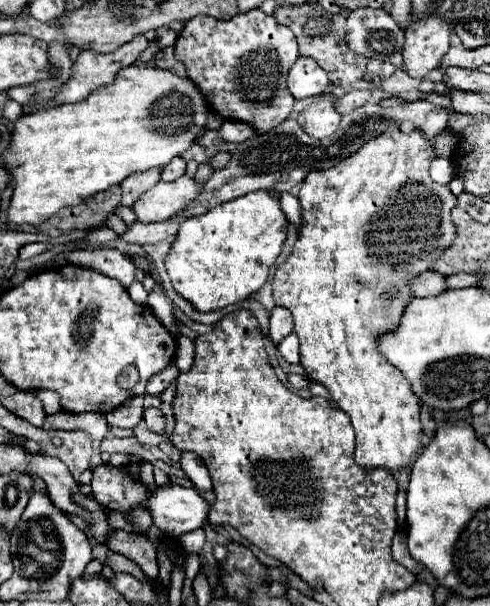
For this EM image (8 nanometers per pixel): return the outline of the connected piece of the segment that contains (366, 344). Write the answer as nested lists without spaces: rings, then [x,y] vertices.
[[[392,127],[384,135],[368,141],[364,147],[360,147],[352,157],[340,161],[338,165],[322,171],[312,171],[302,183],[302,189],[298,193],[298,201],[302,207],[302,225],[298,231],[298,241],[294,245],[294,251],[286,259],[284,265],[278,267],[272,287],[274,287],[274,303],[280,307],[286,307],[292,311],[294,317],[294,333],[300,339],[300,365],[306,369],[308,377],[312,381],[320,381],[324,387],[328,387],[332,399],[338,403],[338,407],[350,415],[354,431],[356,431],[356,463],[362,467],[388,467],[388,471],[396,471],[400,467],[406,467],[412,457],[418,455],[418,451],[424,447],[420,441],[420,401],[412,391],[410,381],[394,367],[390,365],[378,351],[378,337],[384,333],[396,331],[400,325],[400,317],[406,309],[406,305],[416,297],[410,289],[410,281],[418,277],[420,273],[432,269],[436,259],[454,243],[456,239],[456,225],[452,221],[452,209],[456,207],[456,195],[448,189],[448,185],[438,185],[430,179],[428,169],[434,159],[434,149],[424,137],[422,131],[402,133],[398,127]]]

